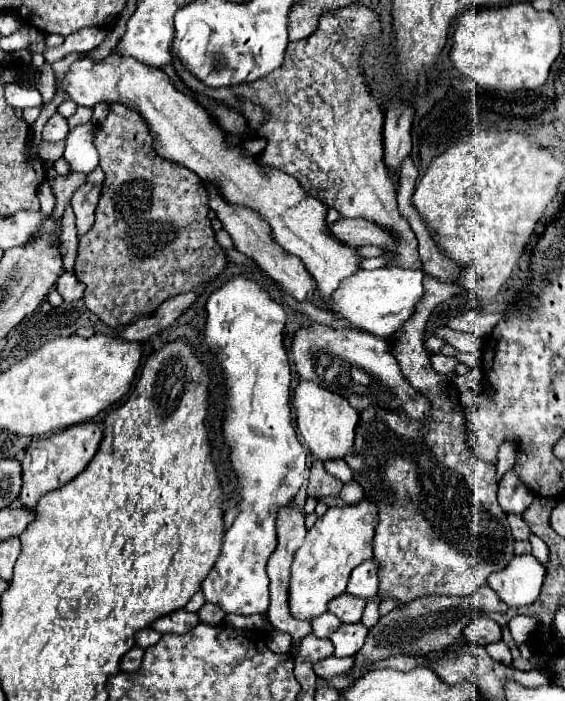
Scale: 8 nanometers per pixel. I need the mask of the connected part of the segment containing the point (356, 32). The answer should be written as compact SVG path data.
M351 4L333 14L323 14L317 30L309 38L289 42L281 68L251 84L213 90L205 88L205 84L189 74L175 56L173 66L189 88L225 102L231 108L237 106L239 96L269 108L271 118L253 130L257 136L267 138L267 146L257 160L293 174L307 194L321 198L321 202L335 208L345 218L361 216L389 228L397 236L397 246L393 250L385 248L385 252L397 254L393 264L421 268L415 234L397 210L397 186L387 178L387 168L383 164L383 112L363 80L363 44L379 36L379 32L379 18L369 8Z

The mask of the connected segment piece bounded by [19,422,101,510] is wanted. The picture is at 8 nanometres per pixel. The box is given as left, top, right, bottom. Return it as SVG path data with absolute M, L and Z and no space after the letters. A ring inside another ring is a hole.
M83 422L83 424L75 424L71 428L65 428L57 434L51 434L49 438L37 438L33 440L27 450L25 450L25 458L21 462L23 466L23 486L21 486L21 494L19 494L19 502L23 508L33 510L37 500L53 488L63 486L65 482L69 482L71 478L75 478L93 458L93 454L97 452L97 446L101 442L101 430L97 424L93 422Z

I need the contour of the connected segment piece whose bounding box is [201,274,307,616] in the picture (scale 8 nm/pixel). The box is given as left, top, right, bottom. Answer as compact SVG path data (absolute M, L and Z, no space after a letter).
M233 276L221 288L217 288L207 300L207 324L205 342L215 352L219 364L223 366L223 376L227 382L227 404L229 412L223 422L225 442L231 448L231 464L239 474L243 502L239 504L239 516L225 532L225 544L213 570L201 584L205 602L219 606L225 614L265 614L269 608L269 578L265 572L267 560L277 546L275 518L281 506L287 506L305 479L307 452L297 440L291 422L291 364L283 346L283 328L287 312L279 306L269 292L249 276Z

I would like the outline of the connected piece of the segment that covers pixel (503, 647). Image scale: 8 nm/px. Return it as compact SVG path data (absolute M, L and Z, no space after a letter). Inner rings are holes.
M505 642L487 644L487 646L485 646L485 650L489 652L489 656L491 656L493 660L499 660L499 662L503 662L505 666L509 666L509 664L513 662L513 658L511 658L511 650L509 650L509 646L507 646Z

